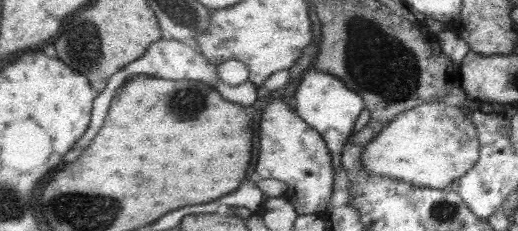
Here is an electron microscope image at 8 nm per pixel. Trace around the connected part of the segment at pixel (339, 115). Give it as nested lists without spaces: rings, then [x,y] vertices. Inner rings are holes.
[[[311,69],[297,87],[294,98],[296,99],[296,112],[311,127],[320,131],[328,143],[328,148],[332,151],[333,167],[335,167],[337,175],[341,169],[344,169],[342,162],[344,147],[355,133],[353,127],[355,127],[359,115],[363,113],[363,109],[366,108],[364,96],[353,91],[344,80],[337,76]]]

